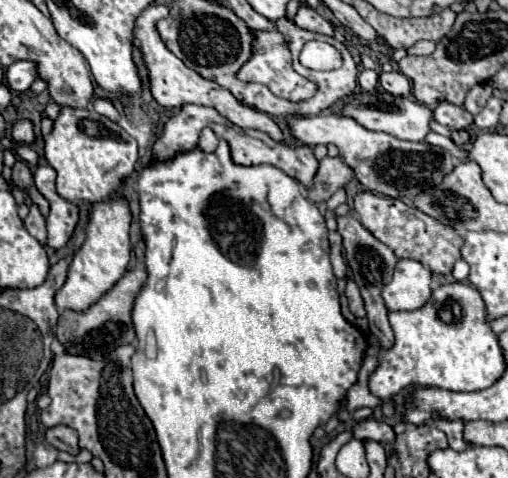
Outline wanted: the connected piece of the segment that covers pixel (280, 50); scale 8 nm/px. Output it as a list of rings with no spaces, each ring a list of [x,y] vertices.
[[[255,32],[253,34],[253,54],[249,58],[249,62],[245,62],[245,66],[241,66],[241,70],[237,72],[237,78],[243,82],[259,82],[265,84],[275,96],[291,100],[291,102],[301,102],[311,98],[317,92],[317,84],[309,82],[307,78],[303,78],[301,74],[297,74],[291,66],[291,52],[289,52],[289,44],[283,38],[281,32]]]

